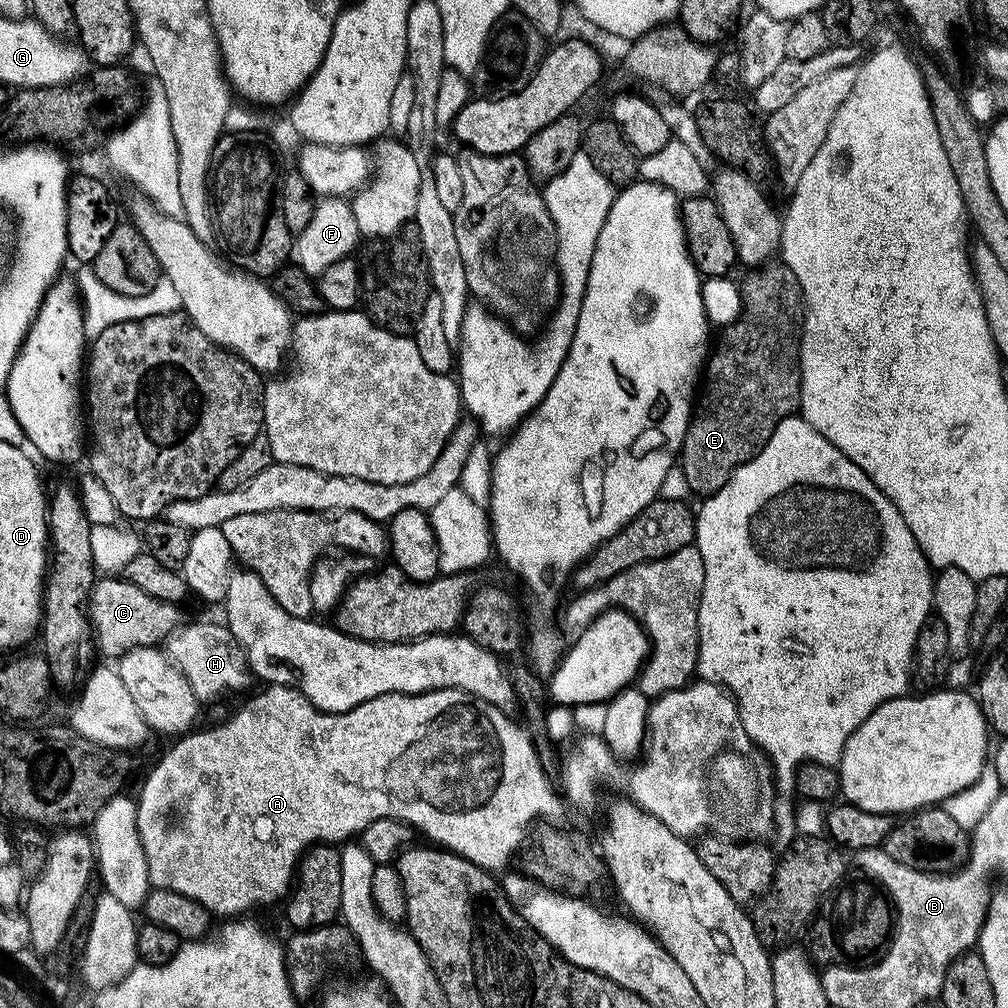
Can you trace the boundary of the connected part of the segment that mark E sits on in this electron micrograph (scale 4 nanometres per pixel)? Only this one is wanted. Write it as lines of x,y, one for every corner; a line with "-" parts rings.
783,262
765,263
747,274
749,276
740,284
740,297
744,308
733,324
723,325
721,332
724,333
721,334
720,341
717,344
715,341
714,347
711,349
702,373
702,391
699,393
698,403
692,409
692,418
688,421
688,429
680,447
678,466
686,474
689,493
696,495
697,492
700,498
713,496
718,490
722,490
722,486
726,486
726,482
734,474
734,470
750,458
758,455
762,446
766,446
766,442
770,442
770,434
774,434
778,422
782,422
788,416
793,415
800,407
800,342
804,338
804,313
806,311
804,291
800,288
798,278
794,278
794,270
790,270
790,266
786,266

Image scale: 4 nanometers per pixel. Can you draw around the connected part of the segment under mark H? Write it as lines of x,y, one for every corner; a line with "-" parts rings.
188,624
176,629
166,640
166,655
186,678
197,701
212,700
223,692
240,692
250,681
248,659
232,636
231,630
220,624

